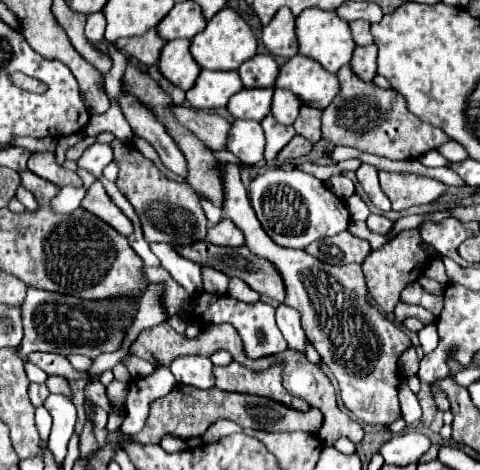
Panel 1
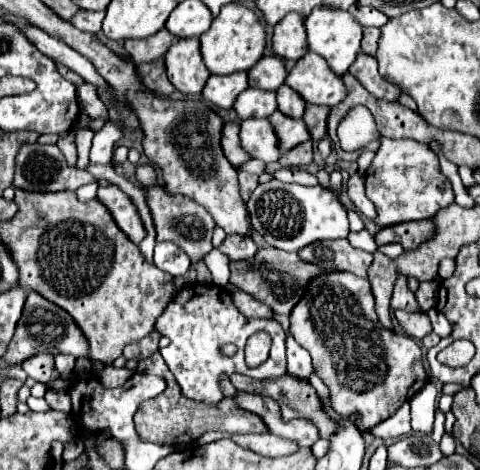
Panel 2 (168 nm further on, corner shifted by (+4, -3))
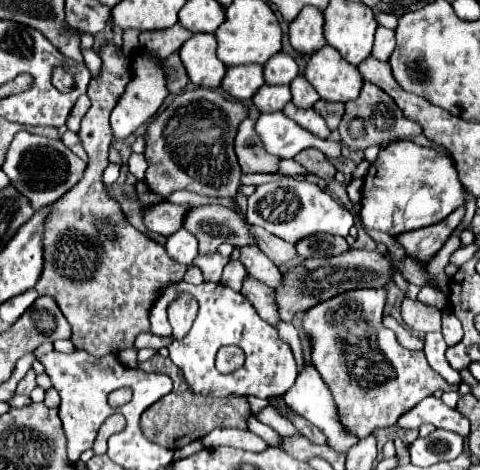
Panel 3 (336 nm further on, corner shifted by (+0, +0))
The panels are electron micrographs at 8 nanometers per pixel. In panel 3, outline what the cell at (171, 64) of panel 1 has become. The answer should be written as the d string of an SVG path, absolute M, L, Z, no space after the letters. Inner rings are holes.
M194 33L178 49L178 55L186 67L190 83L206 89L220 87L226 65L216 57L216 39L212 33Z

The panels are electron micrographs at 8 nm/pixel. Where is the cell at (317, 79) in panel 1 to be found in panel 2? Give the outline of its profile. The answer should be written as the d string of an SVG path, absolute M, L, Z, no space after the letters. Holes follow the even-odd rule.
M306 52L296 62L286 78L286 84L292 86L292 90L296 90L308 104L336 106L348 94L342 78L334 74L326 60L316 52Z

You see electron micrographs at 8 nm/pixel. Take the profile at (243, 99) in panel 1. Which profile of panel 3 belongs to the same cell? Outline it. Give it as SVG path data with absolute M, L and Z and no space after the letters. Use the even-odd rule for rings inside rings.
M262 85L254 97L252 103L258 107L260 113L272 113L282 111L282 107L292 99L288 85Z

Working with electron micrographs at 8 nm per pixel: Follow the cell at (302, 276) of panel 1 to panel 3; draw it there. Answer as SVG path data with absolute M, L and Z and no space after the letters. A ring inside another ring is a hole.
M358 289L358 291L346 291L334 299L322 301L310 311L304 313L302 329L310 339L312 345L312 363L320 371L322 379L330 387L334 401L340 411L340 421L354 431L360 439L370 435L374 429L390 427L398 421L402 413L412 409L418 401L432 395L434 391L456 391L458 387L448 385L426 361L426 355L422 349L410 351L402 347L390 329L382 325L382 309L386 303L386 291L384 289Z

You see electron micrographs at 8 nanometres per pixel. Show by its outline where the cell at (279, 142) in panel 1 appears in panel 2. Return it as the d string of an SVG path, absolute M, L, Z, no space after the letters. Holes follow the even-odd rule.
M276 110L268 120L274 124L284 152L306 142L306 140L310 140L310 132L308 132L302 118L290 118L290 116L282 114L280 110Z

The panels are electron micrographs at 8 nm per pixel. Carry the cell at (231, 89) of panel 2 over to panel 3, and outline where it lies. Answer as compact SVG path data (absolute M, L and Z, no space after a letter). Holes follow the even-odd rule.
M246 65L246 67L230 67L222 79L222 91L226 91L232 99L246 101L264 85L262 67Z

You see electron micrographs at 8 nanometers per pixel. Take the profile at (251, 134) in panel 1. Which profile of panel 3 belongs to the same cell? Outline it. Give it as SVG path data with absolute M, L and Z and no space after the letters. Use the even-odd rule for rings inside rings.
M282 111L260 115L254 127L266 151L270 151L270 155L278 155L280 159L292 159L296 153L308 147L318 147L328 157L340 155L340 143L314 137L312 133L298 127L292 119L288 119Z

